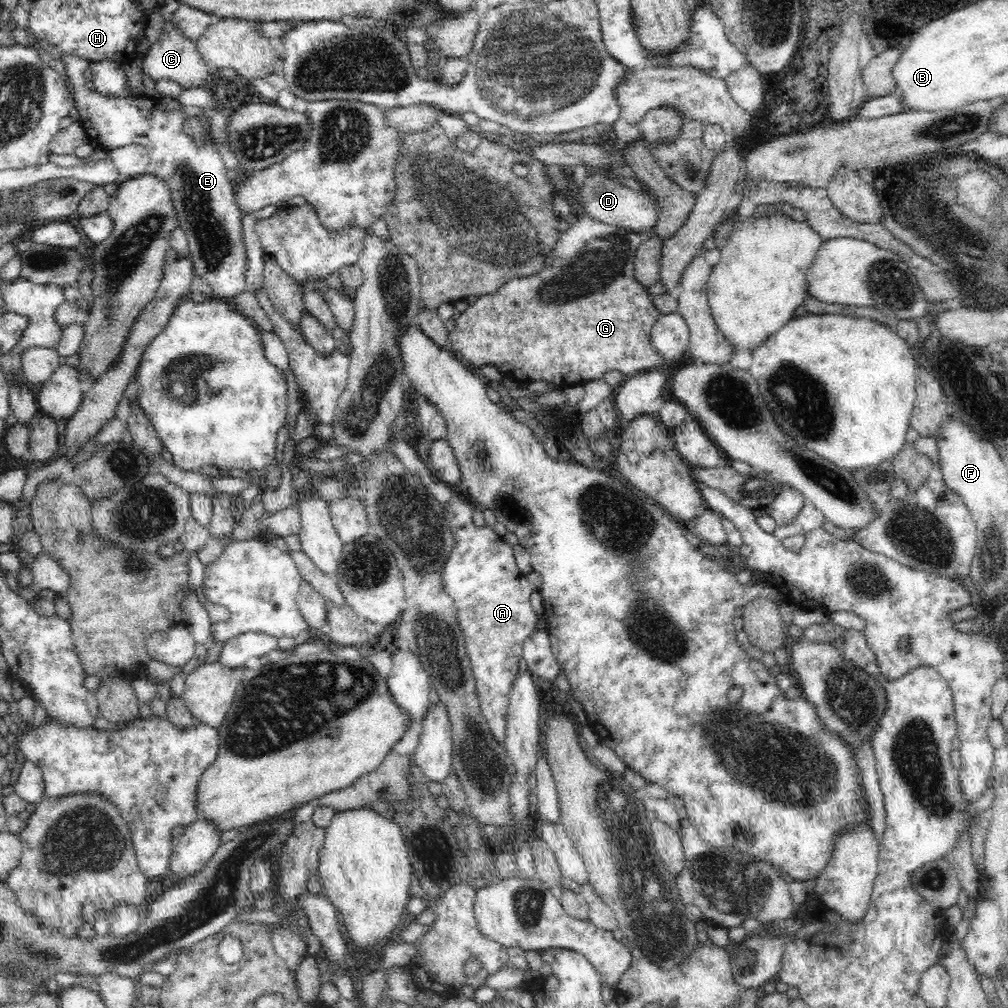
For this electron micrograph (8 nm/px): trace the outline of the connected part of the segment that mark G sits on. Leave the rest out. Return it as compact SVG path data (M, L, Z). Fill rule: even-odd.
M586 212L582 218L572 219L568 230L560 235L555 247L548 254L548 260L546 260L543 268L540 268L538 272L532 273L531 275L508 279L496 289L496 292L488 293L486 296L480 296L474 304L469 305L464 312L460 313L460 317L455 322L455 328L449 332L448 343L452 346L453 352L470 367L494 365L517 382L544 381L553 384L554 387L558 387L560 390L564 387L583 385L589 380L602 379L604 374L611 370L619 370L627 378L629 375L654 370L654 368L661 368L666 360L651 346L652 326L656 324L656 320L660 318L661 314L656 309L656 305L652 303L648 288L644 287L644 284L636 279L635 273L633 272L636 251L644 239L645 235L628 231L627 228L620 226L598 222L590 218Z

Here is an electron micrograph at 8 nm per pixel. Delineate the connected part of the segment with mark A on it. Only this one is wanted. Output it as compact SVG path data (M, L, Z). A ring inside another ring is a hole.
M452 496L444 506L444 519L454 535L452 552L444 562L444 592L452 597L457 623L465 638L465 649L470 659L480 709L488 721L490 732L503 746L507 725L506 715L512 684L519 676L518 662L522 658L523 645L537 630L539 615L528 604L528 582L516 584L524 576L517 566L512 547L498 536L490 526L476 526L472 522L474 506L460 496Z

